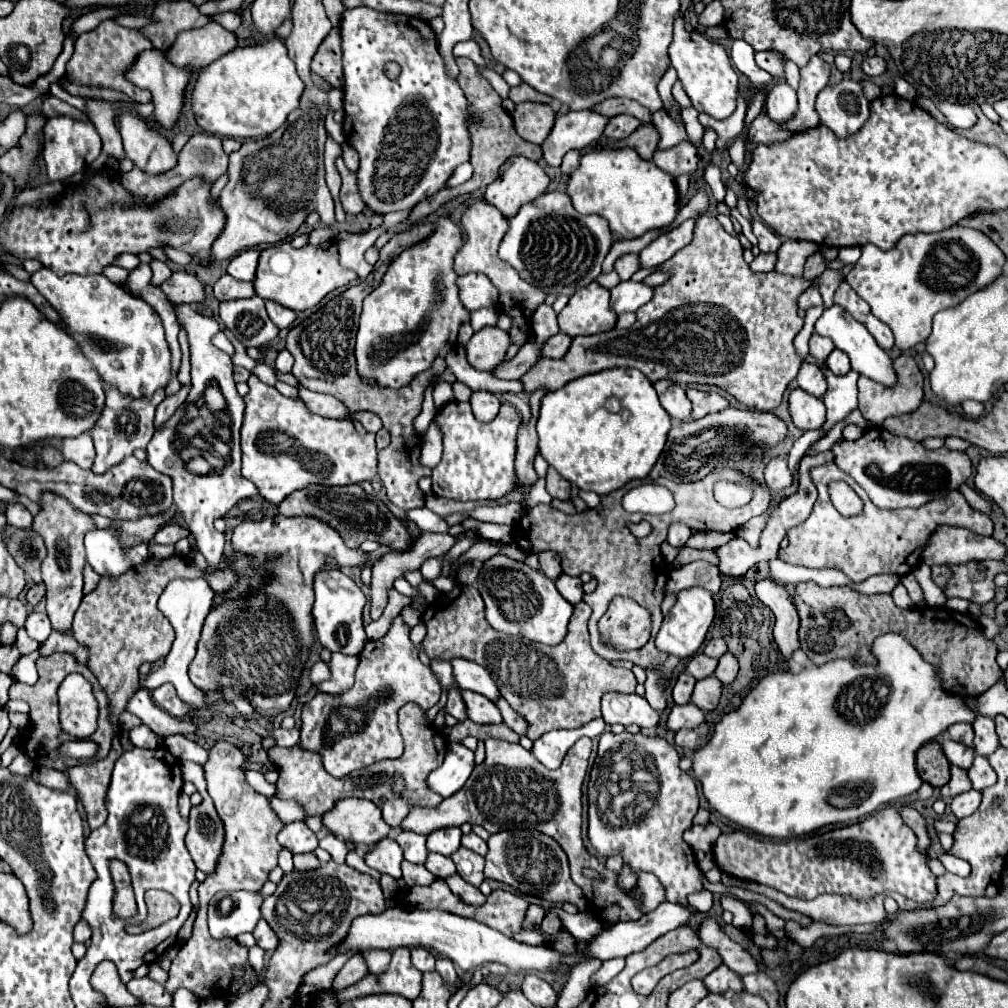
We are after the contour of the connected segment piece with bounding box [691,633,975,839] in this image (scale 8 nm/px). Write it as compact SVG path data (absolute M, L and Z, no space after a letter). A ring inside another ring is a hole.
M885 633L881 637L877 637L871 645L871 653L873 657L877 659L877 665L859 665L855 661L855 657L847 657L847 659L835 659L835 661L829 661L825 665L811 665L811 667L805 667L801 669L799 673L789 673L789 671L777 671L777 673L771 673L767 677L763 677L755 689L749 691L749 695L743 699L741 707L727 713L717 725L715 725L715 731L713 731L713 737L709 739L707 745L699 747L697 751L693 751L693 773L695 777L703 783L703 795L707 797L709 805L715 807L721 815L725 815L727 819L735 821L737 825L741 825L743 829L751 829L763 837L773 837L773 839L795 839L795 837L803 837L803 835L809 835L811 831L819 829L819 827L825 827L825 825L833 825L833 823L853 823L857 819L861 819L863 815L871 815L873 811L877 811L881 805L893 801L893 799L899 799L899 797L905 797L905 795L911 795L915 791L919 791L921 787L921 777L917 775L917 769L915 769L915 753L925 745L925 743L931 743L935 741L941 733L947 731L949 725L953 723L973 723L973 711L963 703L963 699L957 699L949 689L945 689L945 685L941 683L941 679L937 677L937 669L933 665L929 665L915 647L909 645L909 641L899 635L899 633ZM847 783L853 783L853 785L861 785L861 783L869 783L873 789L869 793L869 797L865 801L861 801L861 805L857 807L833 807L829 805L829 795L831 791L839 789L839 787L845 787Z

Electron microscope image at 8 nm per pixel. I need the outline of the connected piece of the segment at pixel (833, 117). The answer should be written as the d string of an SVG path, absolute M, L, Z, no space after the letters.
M843 79L837 85L821 89L817 95L817 113L821 125L827 125L837 137L859 131L869 115L869 99L863 93L861 81Z

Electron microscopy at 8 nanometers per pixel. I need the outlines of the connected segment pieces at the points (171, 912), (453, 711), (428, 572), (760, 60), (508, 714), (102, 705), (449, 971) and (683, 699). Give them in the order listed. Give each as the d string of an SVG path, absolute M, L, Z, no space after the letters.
M151 889L147 893L149 893L147 919L139 925L127 925L127 931L131 931L131 933L143 933L147 929L153 929L153 927L177 917L177 913L179 913L179 901L171 893L157 891L157 889Z
M449 689L449 697L447 697L447 705L443 707L443 711L447 715L453 715L457 721L467 719L465 709L463 709L463 699L459 697L459 689Z
M429 559L421 565L421 573L427 581L433 581L439 577L439 559Z
M773 51L755 53L755 63L757 63L763 71L771 73L773 77L783 77L783 61L779 59L777 53L773 53Z
M503 697L495 699L495 705L499 707L499 711L501 711L501 715L503 715L503 723L505 723L509 729L513 729L515 733L523 735L525 729L527 729L527 721L523 721L523 717L519 717L519 715L507 705L507 701L505 701Z
M93 683L93 687L95 687L95 699L99 701L99 727L97 727L97 731L89 737L89 741L93 741L93 743L99 745L97 757L107 757L109 747L111 747L111 741L113 741L113 737L115 737L121 729L115 727L115 725L109 721L109 699L107 699L105 691L101 689L99 683Z
M439 957L437 963L435 963L435 969L437 969L439 975L443 977L443 981L447 981L447 983L451 983L451 981L457 979L457 971L455 971L455 967L453 967L453 963L451 963L449 959Z
M681 673L679 679L677 679L677 683L675 683L675 687L673 687L673 699L675 699L675 703L679 703L679 705L689 703L693 687L695 687L695 679L689 673Z

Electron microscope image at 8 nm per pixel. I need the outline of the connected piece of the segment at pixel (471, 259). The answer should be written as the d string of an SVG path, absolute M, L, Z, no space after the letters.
M475 201L475 203L471 203L465 209L465 213L461 217L461 229L463 229L463 235L465 235L465 243L463 243L463 247L457 251L457 255L453 259L453 271L457 275L467 275L467 273L475 271L475 273L483 273L483 275L489 277L489 281L499 291L499 303L501 303L499 307L501 307L501 311L507 313L507 315L513 315L513 311L517 311L523 317L523 319L519 319L521 323L513 323L511 329L509 329L511 343L525 345L527 341L533 339L533 329L531 329L533 313L545 301L545 293L541 289L531 287L529 283L525 283L511 265L507 265L505 261L501 261L497 257L499 243L503 241L503 237L505 237L505 233L509 229L509 221L491 203L487 203L487 201Z

